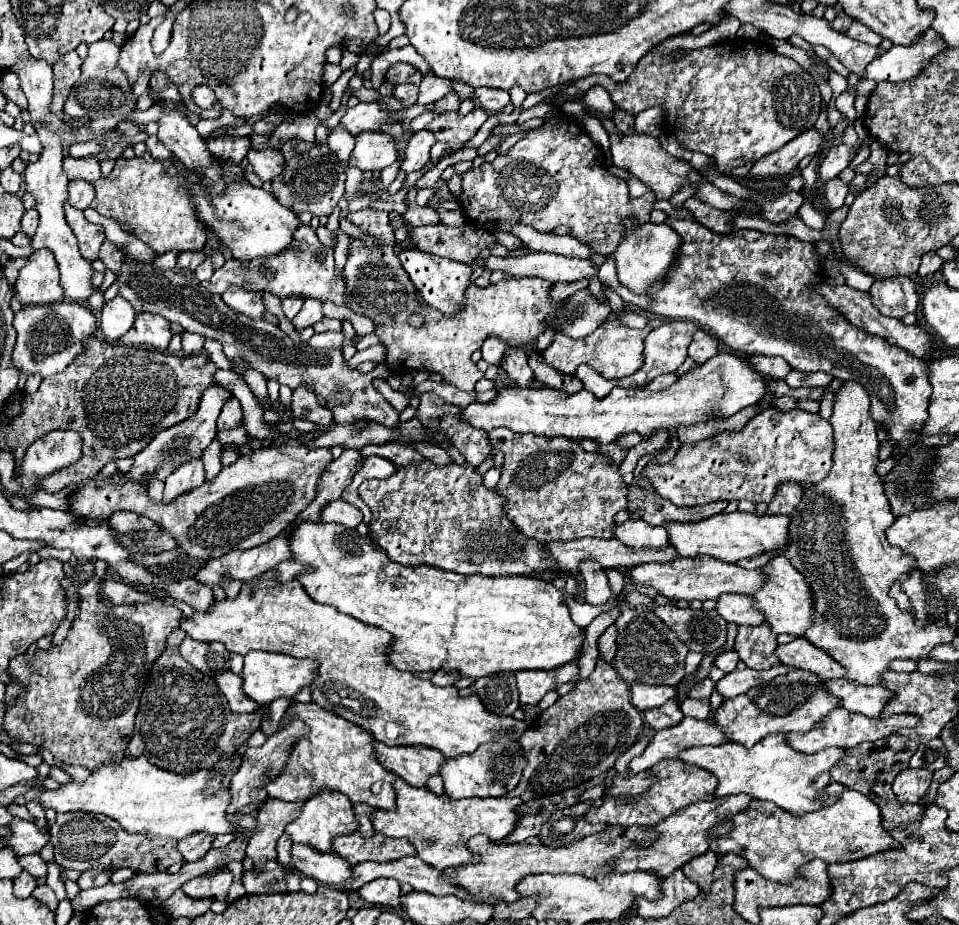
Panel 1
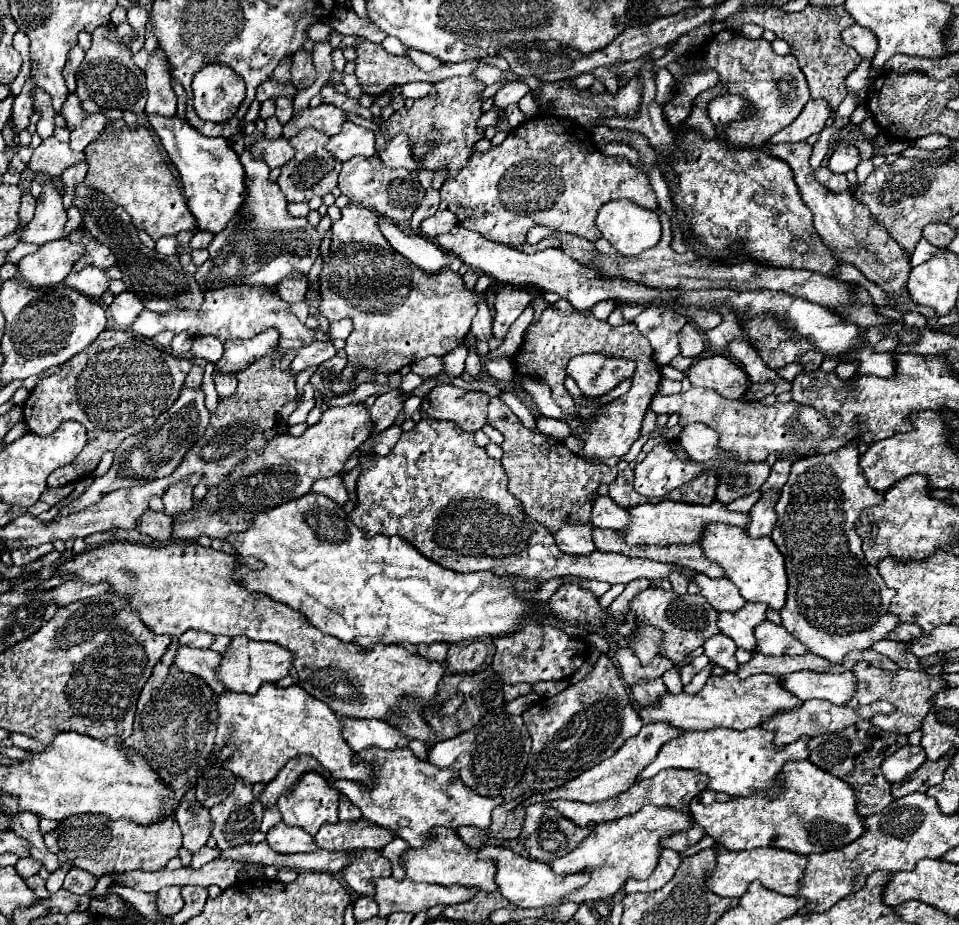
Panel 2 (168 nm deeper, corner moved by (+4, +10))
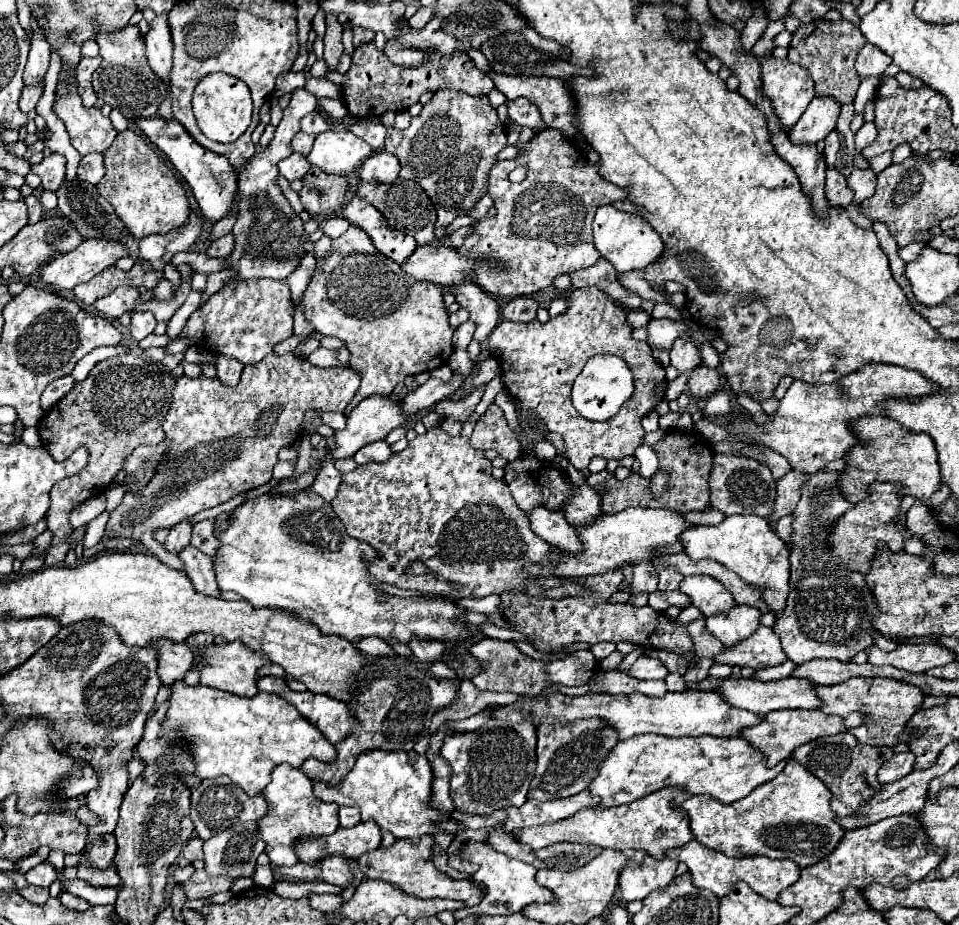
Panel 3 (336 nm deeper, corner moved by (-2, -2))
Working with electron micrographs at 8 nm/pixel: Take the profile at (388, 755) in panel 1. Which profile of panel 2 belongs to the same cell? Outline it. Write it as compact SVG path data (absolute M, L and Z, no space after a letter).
M340 717L340 721L344 723L342 735L346 737L346 741L354 751L364 751L370 747L394 751L394 749L404 749L410 743L410 739L402 735L400 729L388 725L386 721L376 721L376 719L352 721L346 717Z

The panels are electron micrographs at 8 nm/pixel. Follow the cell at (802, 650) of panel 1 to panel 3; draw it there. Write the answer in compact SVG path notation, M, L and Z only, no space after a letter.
M760 625L750 637L738 641L732 647L724 647L718 655L714 655L714 661L760 669L784 663L786 655L782 653L778 635L770 627Z

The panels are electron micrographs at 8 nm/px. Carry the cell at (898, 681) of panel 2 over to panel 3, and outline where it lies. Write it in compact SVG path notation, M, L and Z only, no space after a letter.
M846 679L836 685L814 685L816 695L822 699L820 711L826 715L848 715L850 711L858 711L866 715L866 721L860 727L850 729L850 733L868 745L888 745L894 747L898 743L908 743L912 737L908 719L918 711L918 705L924 701L922 693L912 685L892 679Z

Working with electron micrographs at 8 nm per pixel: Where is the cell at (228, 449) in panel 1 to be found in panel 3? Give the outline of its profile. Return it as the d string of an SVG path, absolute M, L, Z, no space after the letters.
M270 353L260 363L246 365L240 383L236 387L222 385L218 377L204 377L204 375L198 375L194 379L186 375L178 377L172 393L170 411L166 413L162 423L166 439L170 441L168 453L164 461L160 461L152 481L136 493L126 493L124 501L110 513L106 535L136 539L144 543L146 549L152 555L156 555L164 565L168 565L170 569L184 571L184 563L178 561L176 555L164 551L164 545L160 545L154 539L154 531L162 527L174 527L176 523L196 515L198 511L216 507L236 497L238 493L268 483L272 479L272 469L278 463L278 451L282 447L292 445L298 439L300 423L304 421L306 411L314 409L318 413L324 411L344 413L346 405L352 401L358 387L360 387L360 373L350 365L322 369L312 365L306 357L300 355L296 357L294 353L286 353L282 357Z

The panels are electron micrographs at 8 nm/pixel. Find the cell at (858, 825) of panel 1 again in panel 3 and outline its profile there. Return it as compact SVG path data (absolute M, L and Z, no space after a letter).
M794 759L786 761L786 767L778 777L758 785L748 797L740 801L724 805L710 795L694 795L680 807L690 819L694 839L730 857L788 857L798 867L808 867L828 857L844 835L844 829L834 821L834 811L830 809L830 791L826 785L822 785L822 781L818 781L818 777L814 777Z

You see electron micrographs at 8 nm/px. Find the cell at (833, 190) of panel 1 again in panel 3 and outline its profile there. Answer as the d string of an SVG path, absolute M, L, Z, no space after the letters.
M836 169L826 171L826 199L832 205L840 207L848 207L852 203L852 193L846 183L846 177Z

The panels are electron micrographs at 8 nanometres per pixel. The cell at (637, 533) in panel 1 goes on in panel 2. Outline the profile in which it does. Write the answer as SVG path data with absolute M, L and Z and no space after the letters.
M598 495L592 507L592 525L600 529L622 529L632 521L630 511L624 507L618 507L610 497Z

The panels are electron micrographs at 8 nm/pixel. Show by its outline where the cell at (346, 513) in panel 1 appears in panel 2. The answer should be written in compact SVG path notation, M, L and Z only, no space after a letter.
M328 477L328 479L320 479L312 485L312 493L318 493L318 495L324 495L332 501L336 501L338 505L344 505L348 501L348 493L342 485L342 477Z

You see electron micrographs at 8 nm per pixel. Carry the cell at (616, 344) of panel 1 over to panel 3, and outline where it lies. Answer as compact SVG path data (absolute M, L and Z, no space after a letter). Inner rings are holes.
M598 287L574 289L568 295L568 313L540 323L502 321L488 337L490 357L498 359L502 369L502 383L514 403L528 413L528 419L554 431L562 437L564 457L578 469L586 469L590 459L600 455L608 461L632 455L644 437L640 419L654 411L666 393L666 375L662 365L652 357L648 343L632 339L632 327L626 321L626 309L598 291ZM610 353L622 357L634 377L634 393L620 407L620 411L602 423L594 423L578 415L572 405L570 389L574 379L592 355Z

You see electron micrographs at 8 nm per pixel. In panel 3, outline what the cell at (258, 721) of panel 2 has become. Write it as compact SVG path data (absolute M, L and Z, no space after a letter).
M180 679L180 681L174 681L174 683L170 685L170 691L172 691L172 695L170 695L170 699L168 699L170 709L166 711L162 735L166 735L168 731L178 731L178 733L180 733L182 741L186 741L186 747L190 749L190 757L196 761L196 771L194 771L194 775L200 777L200 779L212 779L212 777L218 777L218 775L226 775L226 777L230 777L238 787L242 787L248 795L258 795L258 793L268 785L268 781L270 781L270 771L272 771L276 765L280 765L280 763L288 763L288 765L292 765L292 767L300 767L308 757L314 757L314 759L318 759L318 761L332 761L332 759L334 759L334 745L328 743L326 739L322 739L322 733L318 733L318 729L316 729L314 725L310 725L310 721L306 721L288 701L282 701L282 697L274 697L272 693L258 693L258 695L246 699L246 697L236 697L236 695L218 691L218 689L200 685L200 683L198 683L198 685L186 685L182 679Z

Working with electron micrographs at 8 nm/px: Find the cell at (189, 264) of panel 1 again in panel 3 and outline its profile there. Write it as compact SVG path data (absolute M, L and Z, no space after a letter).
M234 233L212 241L212 245L208 247L206 255L208 257L228 257L232 253L232 249L234 249Z

